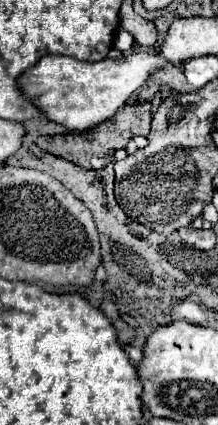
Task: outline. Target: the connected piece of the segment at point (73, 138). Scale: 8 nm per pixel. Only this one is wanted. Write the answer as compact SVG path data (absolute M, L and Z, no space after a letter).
M133 102L129 106L125 106L121 112L117 112L113 116L113 120L109 122L103 122L101 126L93 128L93 130L87 130L87 132L81 132L81 134L55 134L55 136L39 136L37 138L37 146L45 152L51 152L55 156L61 156L65 160L71 160L73 164L81 166L81 168L87 168L87 170L101 170L105 168L115 150L119 148L125 148L129 138L133 138L135 134L149 134L151 130L151 102Z

